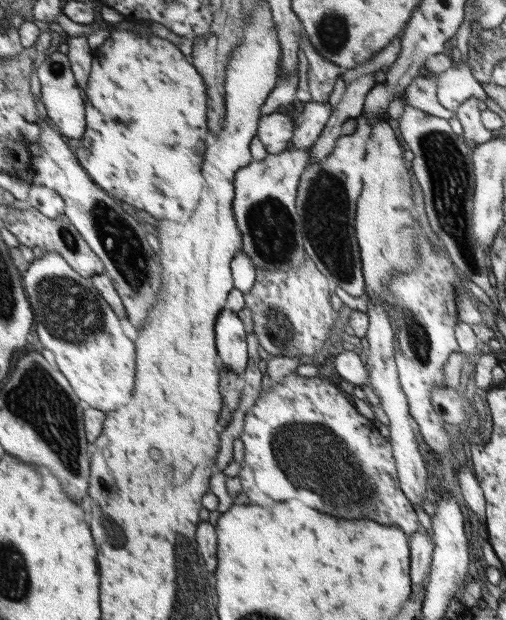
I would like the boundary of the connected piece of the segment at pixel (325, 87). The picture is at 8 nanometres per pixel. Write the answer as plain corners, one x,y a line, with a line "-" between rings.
303,34
303,52
308,60
308,82
312,100
329,102
329,94
339,77
343,75
343,67
325,60
311,45
307,35

